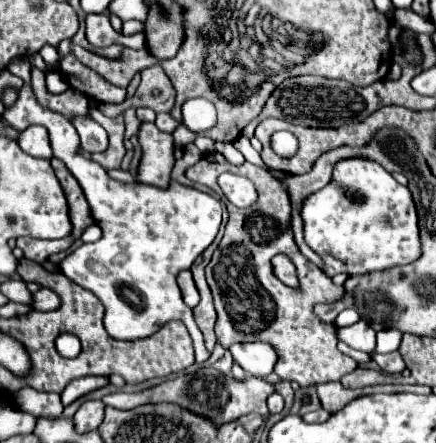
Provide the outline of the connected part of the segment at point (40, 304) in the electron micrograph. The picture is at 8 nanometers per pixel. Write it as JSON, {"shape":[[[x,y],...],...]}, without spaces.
{"shape":[[[40,289],[38,293],[34,293],[34,303],[30,303],[30,307],[36,311],[52,311],[58,305],[60,305],[60,299],[50,289]]]}

